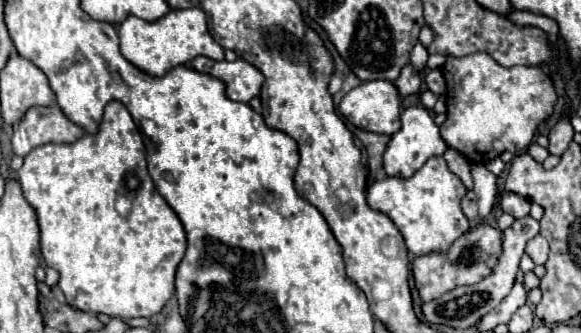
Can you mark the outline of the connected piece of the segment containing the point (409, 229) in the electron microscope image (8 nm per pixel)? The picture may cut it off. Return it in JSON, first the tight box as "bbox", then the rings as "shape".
{"bbox":[367,156,471,256],"shape":[[[433,156],[407,180],[377,180],[367,190],[367,204],[393,220],[413,256],[423,256],[431,252],[447,252],[449,246],[471,228],[471,222],[465,218],[459,204],[465,192],[467,188],[453,172],[449,172],[443,156]]]}

